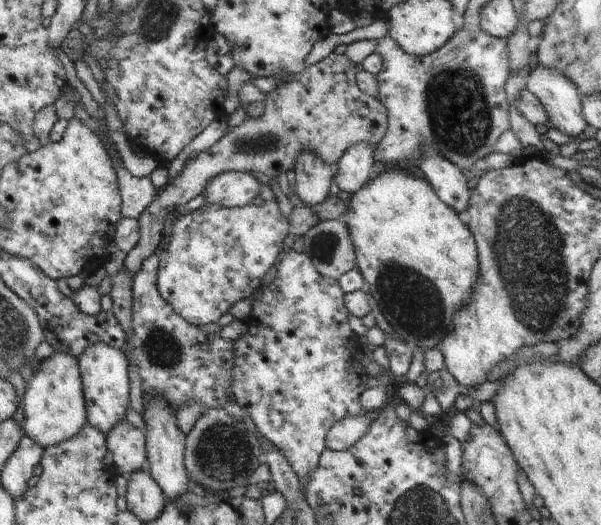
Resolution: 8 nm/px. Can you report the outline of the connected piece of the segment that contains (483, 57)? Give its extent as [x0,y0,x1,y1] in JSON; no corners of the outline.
[375,27,510,169]

